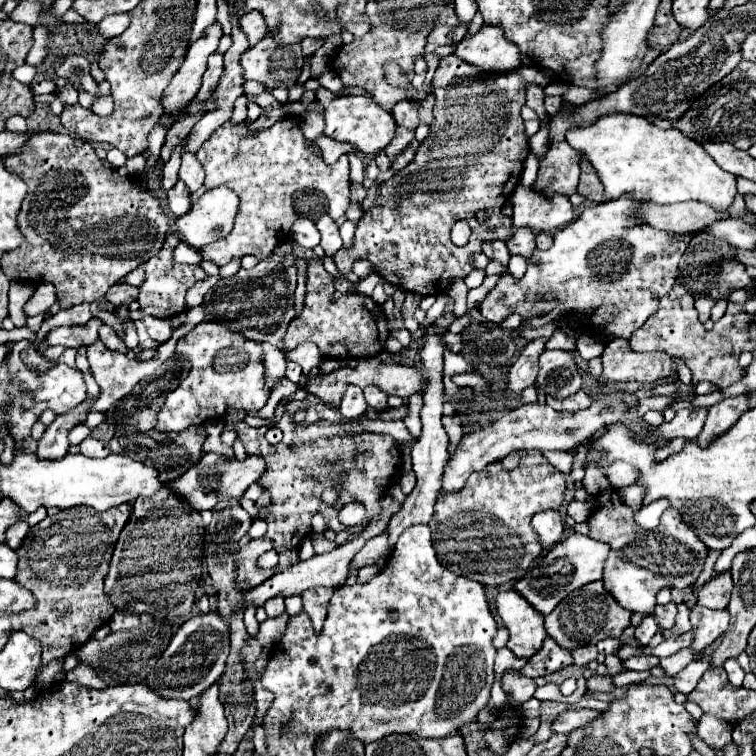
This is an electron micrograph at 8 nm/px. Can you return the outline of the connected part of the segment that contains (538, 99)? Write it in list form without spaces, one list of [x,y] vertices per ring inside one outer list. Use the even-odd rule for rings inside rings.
[[[525,83],[525,95],[527,95],[527,107],[531,107],[541,121],[547,119],[547,111],[543,107],[543,99],[545,99],[545,93],[543,89],[537,85],[537,83]]]

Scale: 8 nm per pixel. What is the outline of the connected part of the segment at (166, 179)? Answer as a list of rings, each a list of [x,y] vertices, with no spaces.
[[[179,143],[171,155],[171,159],[165,163],[163,167],[163,191],[171,189],[171,185],[177,183],[177,171],[179,171],[179,165],[181,165],[181,153],[183,153],[183,143]]]

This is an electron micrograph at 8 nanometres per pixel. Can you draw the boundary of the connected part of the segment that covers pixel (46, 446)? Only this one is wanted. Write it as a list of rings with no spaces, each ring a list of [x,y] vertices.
[[[87,395],[87,399],[75,407],[75,411],[67,411],[63,415],[57,415],[57,419],[45,429],[43,437],[39,439],[37,455],[41,459],[59,459],[69,451],[69,431],[81,423],[85,423],[87,413],[91,411],[91,403],[95,403],[97,397]]]

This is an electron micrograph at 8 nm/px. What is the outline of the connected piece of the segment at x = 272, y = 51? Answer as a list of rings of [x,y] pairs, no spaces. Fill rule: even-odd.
[[[267,33],[255,47],[243,53],[241,65],[245,69],[245,79],[263,83],[267,89],[275,87],[293,87],[301,69],[303,69],[303,51],[301,45],[277,45],[275,33]]]

